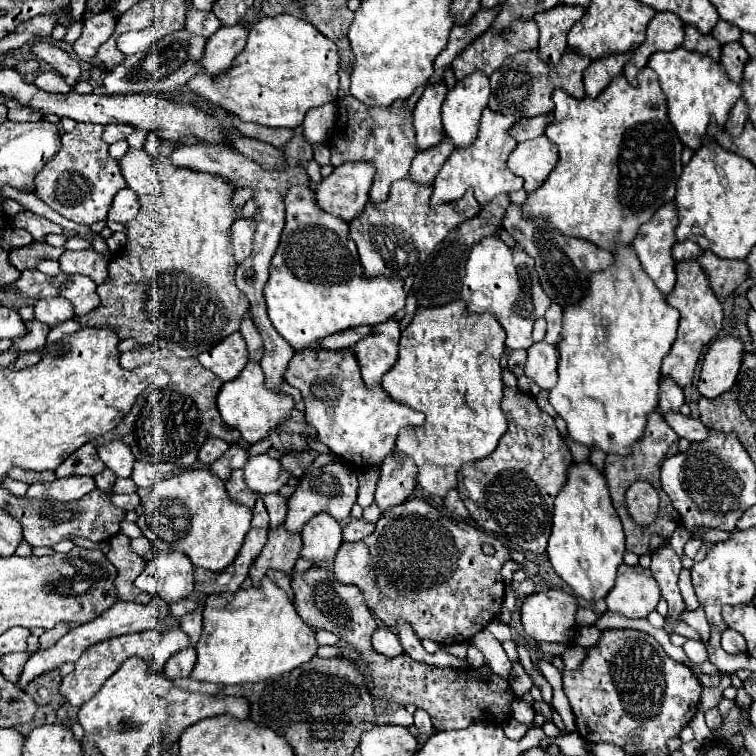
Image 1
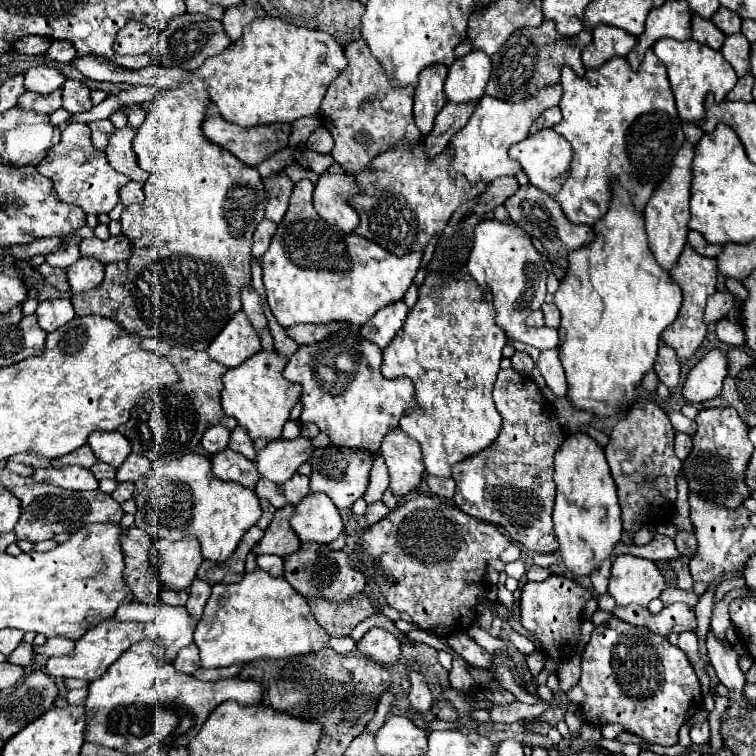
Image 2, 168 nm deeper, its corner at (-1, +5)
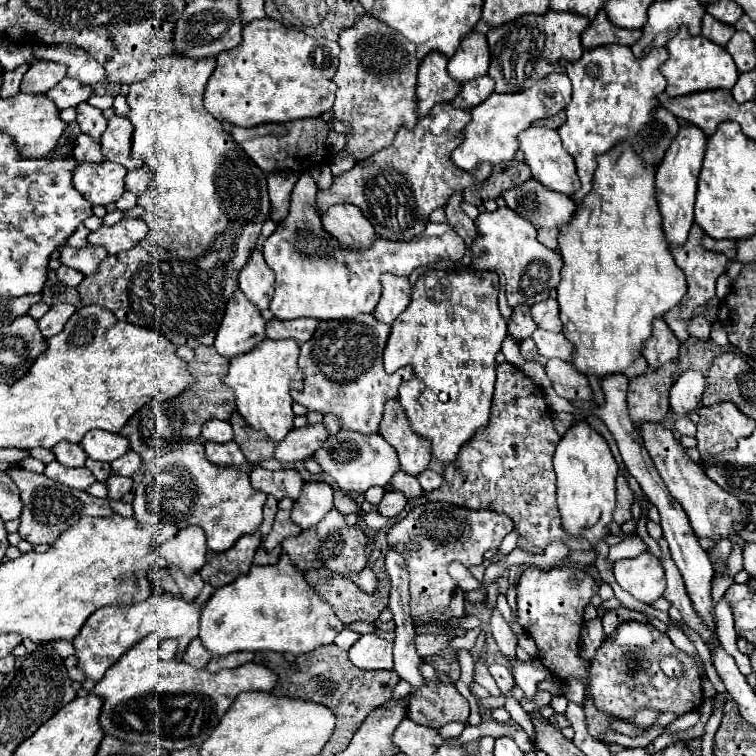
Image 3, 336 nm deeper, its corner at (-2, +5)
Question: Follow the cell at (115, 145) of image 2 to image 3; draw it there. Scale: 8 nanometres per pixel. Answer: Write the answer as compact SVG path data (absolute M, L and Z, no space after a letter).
M113 116L107 124L107 130L101 134L101 150L105 160L117 162L127 170L139 168L141 162L131 158L131 134L133 124L129 122L129 118Z

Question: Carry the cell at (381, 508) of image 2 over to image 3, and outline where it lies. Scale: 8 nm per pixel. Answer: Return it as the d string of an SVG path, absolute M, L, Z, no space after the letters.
M385 492L383 500L377 504L377 512L387 516L387 518L393 518L405 508L405 504L407 504L407 500L405 500L403 494L399 494L399 492Z

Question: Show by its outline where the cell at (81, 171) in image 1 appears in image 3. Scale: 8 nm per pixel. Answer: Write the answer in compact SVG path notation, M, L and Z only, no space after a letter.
M77 162L73 186L93 206L107 206L125 192L125 174L127 170L117 162Z

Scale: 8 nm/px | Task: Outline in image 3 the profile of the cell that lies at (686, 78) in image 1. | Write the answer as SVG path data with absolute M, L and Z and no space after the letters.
M679 28L677 36L669 38L667 50L669 50L669 58L661 66L661 72L667 78L667 90L665 92L671 98L691 94L691 92L701 92L701 90L733 88L737 82L739 72L737 72L737 66L735 66L731 54L723 46L709 42L703 36L691 36L691 34L687 34L687 30Z

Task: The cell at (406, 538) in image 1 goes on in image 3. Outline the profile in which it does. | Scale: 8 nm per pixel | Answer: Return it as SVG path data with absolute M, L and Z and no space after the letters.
M431 500L425 504L417 504L413 506L407 516L403 520L399 520L393 528L389 528L387 532L387 544L389 550L399 552L405 558L407 570L409 570L409 578L411 578L411 598L409 598L409 606L411 606L411 618L417 616L431 616L431 618L439 618L447 608L449 602L453 598L453 592L457 588L457 580L453 580L447 572L447 566L451 562L461 562L465 568L477 566L483 562L483 554L491 548L499 548L501 540L513 530L513 522L511 518L491 512L491 510L469 510L469 508L459 508L453 504L445 504L439 500Z

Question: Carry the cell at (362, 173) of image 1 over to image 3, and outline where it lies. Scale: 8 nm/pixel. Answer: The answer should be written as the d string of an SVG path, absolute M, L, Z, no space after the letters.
M335 204L321 212L321 222L347 248L367 248L377 236L371 222L359 208L345 208L347 204Z

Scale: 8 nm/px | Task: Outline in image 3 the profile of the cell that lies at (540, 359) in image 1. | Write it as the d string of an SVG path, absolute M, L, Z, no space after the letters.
M551 358L545 366L545 372L555 388L555 392L565 398L565 400L591 400L593 392L589 388L587 378L583 378L583 374L577 374L575 366L571 366L571 362L559 360L559 358Z

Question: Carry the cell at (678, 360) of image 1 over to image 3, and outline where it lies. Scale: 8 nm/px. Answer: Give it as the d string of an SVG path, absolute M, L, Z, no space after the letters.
M693 226L691 228L691 234L689 234L689 238L687 238L687 242L683 244L683 246L675 246L675 248L671 248L671 254L673 254L673 258L675 258L675 264L685 272L685 276L687 276L687 286L689 286L689 290L687 290L687 294L683 296L683 300L679 302L679 306L675 306L675 310L669 310L665 316L663 316L663 320L667 322L667 326L675 332L675 336L677 336L677 340L683 344L683 342L687 342L691 336L689 336L689 324L691 324L691 320L693 320L693 314L695 314L695 310L699 308L699 306L705 306L711 298L715 298L715 280L727 270L727 256L725 254L717 254L717 252L707 252L707 250L703 250L703 246L699 246L699 238L703 236L703 232L699 232L697 230L697 226Z

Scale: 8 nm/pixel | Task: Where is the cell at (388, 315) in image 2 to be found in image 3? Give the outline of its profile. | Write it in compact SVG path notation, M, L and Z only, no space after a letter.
M383 274L383 294L373 312L379 322L393 324L395 318L411 302L411 284L407 278L395 278L393 274Z

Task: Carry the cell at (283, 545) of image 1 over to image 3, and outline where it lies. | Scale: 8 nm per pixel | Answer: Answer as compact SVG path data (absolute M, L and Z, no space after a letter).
M283 498L279 500L279 510L277 510L277 516L275 516L275 522L273 522L273 530L269 536L265 536L263 540L263 546L267 550L273 550L275 546L279 546L285 538L289 536L297 536L301 530L299 526L295 526L289 518L291 514L291 508L293 508L293 500L291 498Z

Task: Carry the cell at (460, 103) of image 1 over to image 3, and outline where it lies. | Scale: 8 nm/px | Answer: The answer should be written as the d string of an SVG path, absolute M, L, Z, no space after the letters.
M473 30L471 34L467 34L467 38L463 38L463 44L449 60L449 76L455 82L465 84L469 80L485 76L487 70L489 70L487 38Z

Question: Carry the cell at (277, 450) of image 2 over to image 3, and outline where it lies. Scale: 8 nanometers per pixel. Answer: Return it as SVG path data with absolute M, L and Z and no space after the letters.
M313 424L305 428L291 430L277 446L273 452L273 458L279 460L281 464L293 464L311 458L327 440L327 430L323 424Z

